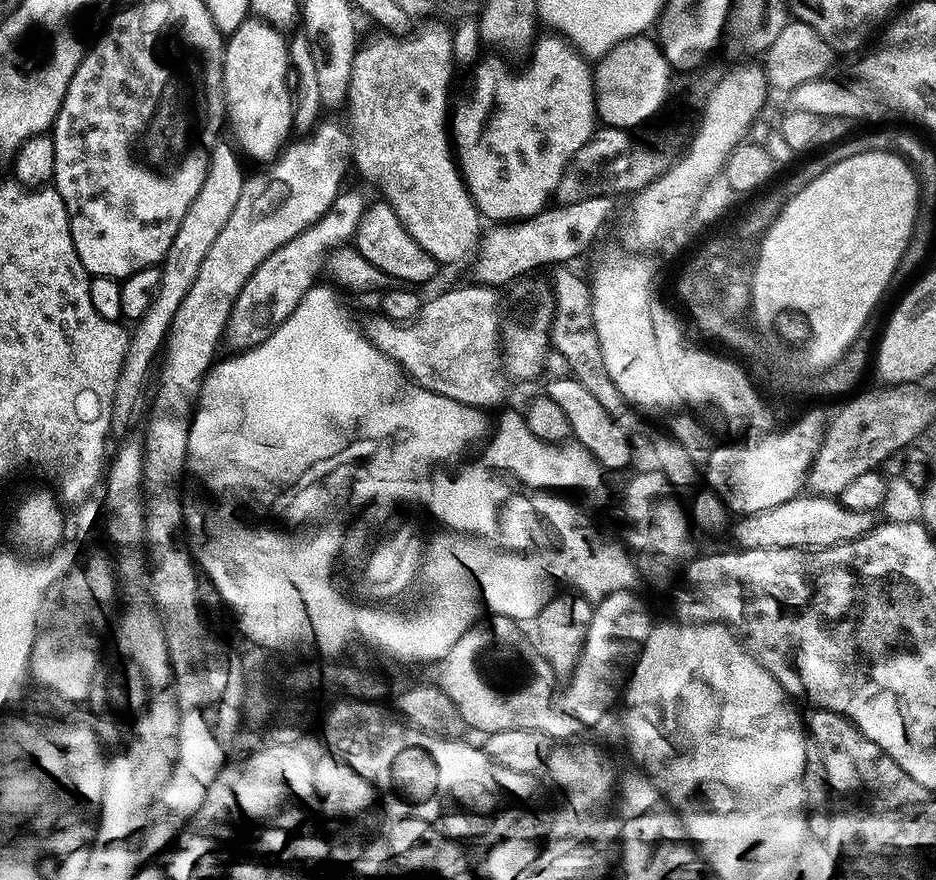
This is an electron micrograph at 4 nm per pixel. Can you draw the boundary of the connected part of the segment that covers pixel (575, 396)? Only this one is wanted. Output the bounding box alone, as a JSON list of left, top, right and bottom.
[546,374,632,473]

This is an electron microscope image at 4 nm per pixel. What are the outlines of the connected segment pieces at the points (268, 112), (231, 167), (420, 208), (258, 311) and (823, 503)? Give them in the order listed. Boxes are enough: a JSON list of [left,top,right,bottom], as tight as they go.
[[224,18,294,162],[114,138,246,429],[347,22,482,265],[223,190,366,350],[730,494,876,549]]

